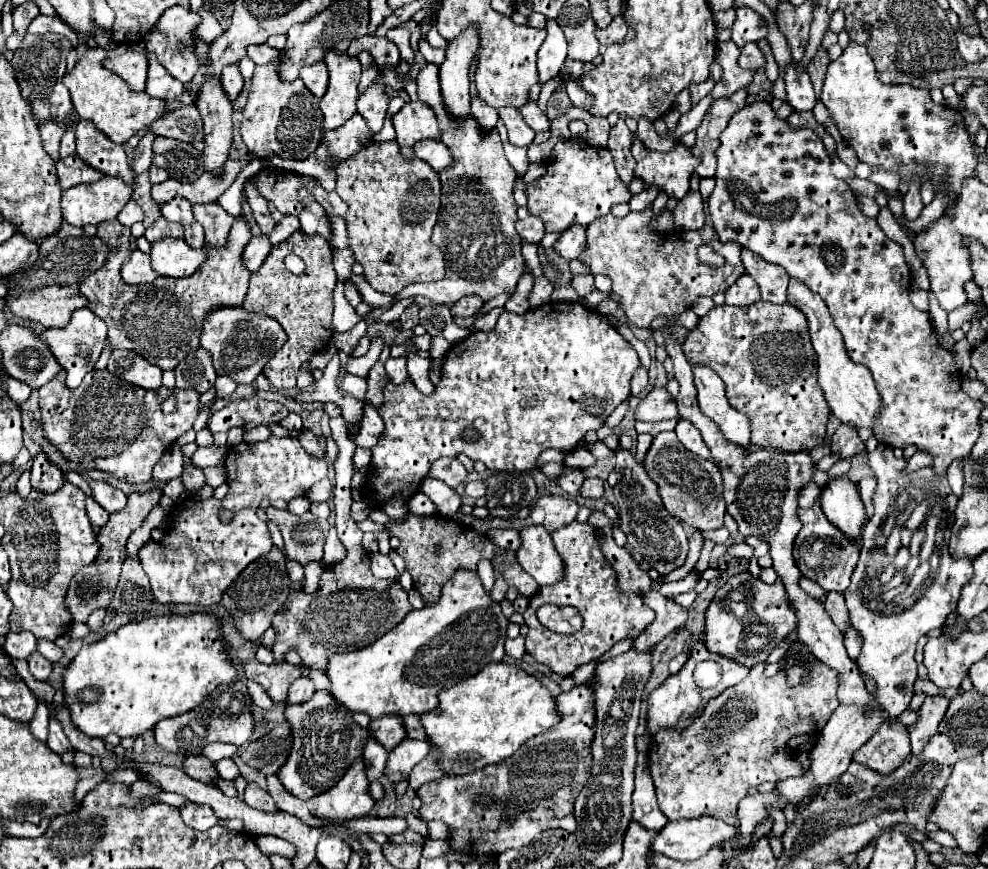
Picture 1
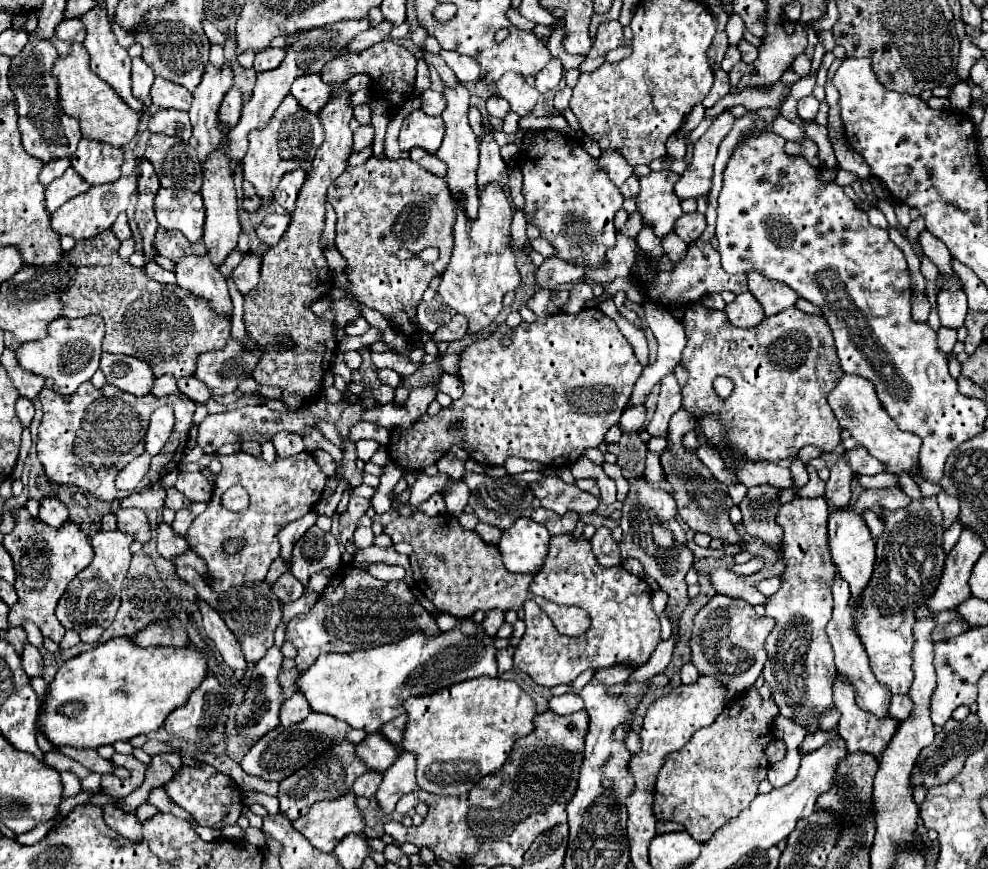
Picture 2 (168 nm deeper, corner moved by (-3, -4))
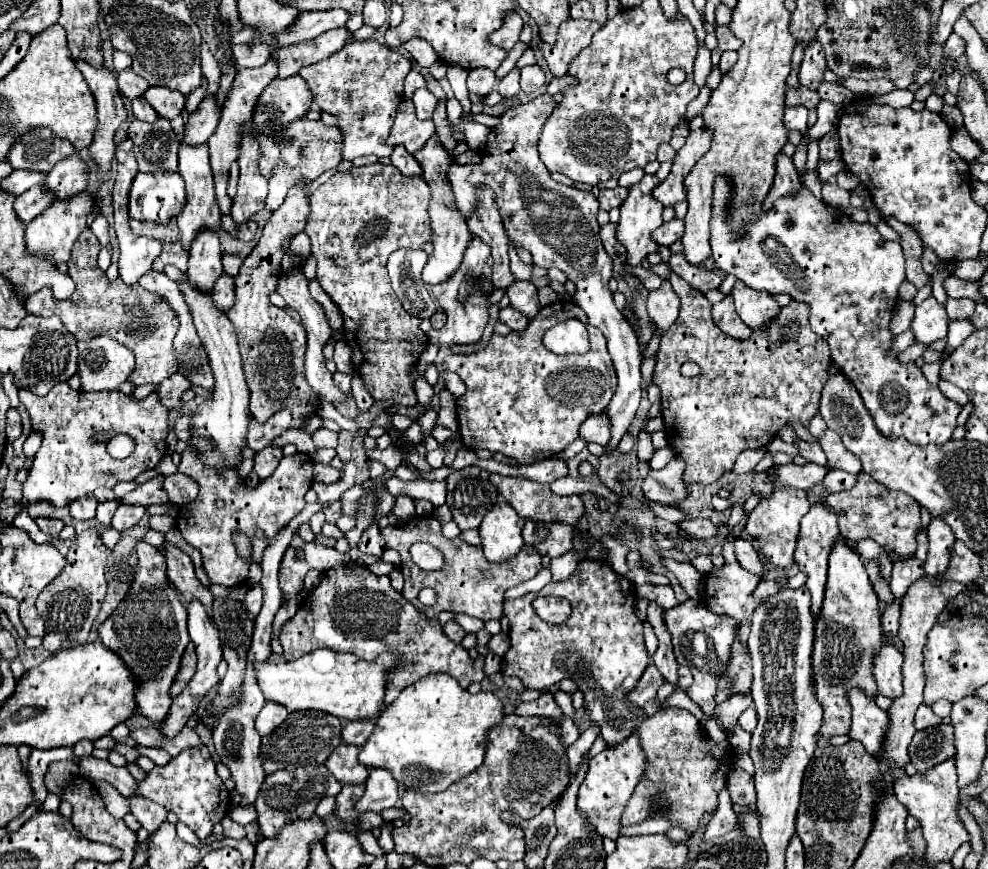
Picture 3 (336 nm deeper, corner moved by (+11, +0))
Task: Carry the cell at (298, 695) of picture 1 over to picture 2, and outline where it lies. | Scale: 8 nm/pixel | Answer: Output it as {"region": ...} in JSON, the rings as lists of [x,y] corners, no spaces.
{"region":[[[294,693],[288,701],[284,701],[284,705],[280,709],[280,725],[290,727],[294,723],[300,723],[308,717],[308,713],[310,713],[310,709],[308,709],[306,697],[300,697],[300,693]]]}

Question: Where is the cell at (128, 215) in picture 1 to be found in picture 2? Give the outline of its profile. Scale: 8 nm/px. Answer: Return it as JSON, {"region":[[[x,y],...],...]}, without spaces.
{"region":[[[120,213],[110,229],[112,229],[112,233],[114,233],[120,241],[124,241],[124,239],[128,239],[128,237],[132,235],[132,233],[130,233],[130,225],[128,225],[128,219],[126,219],[126,213]]]}

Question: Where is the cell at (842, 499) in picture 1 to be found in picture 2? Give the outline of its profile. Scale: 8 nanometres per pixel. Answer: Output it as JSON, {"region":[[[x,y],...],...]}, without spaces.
{"region":[[[852,507],[844,509],[844,513],[830,513],[828,519],[828,545],[830,545],[830,555],[832,555],[832,563],[836,565],[838,573],[842,579],[846,579],[850,583],[850,593],[854,597],[856,603],[860,603],[860,597],[864,593],[864,589],[868,587],[868,581],[872,579],[872,571],[874,571],[874,561],[876,561],[876,543],[864,523],[862,517],[856,517],[856,513],[852,513]]]}

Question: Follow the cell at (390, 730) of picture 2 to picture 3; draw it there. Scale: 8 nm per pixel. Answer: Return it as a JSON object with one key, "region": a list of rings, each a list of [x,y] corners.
{"region":[[[366,719],[366,721],[344,721],[342,727],[342,741],[350,743],[350,745],[364,745],[366,737],[370,737],[370,733],[374,731],[376,721],[374,719]]]}

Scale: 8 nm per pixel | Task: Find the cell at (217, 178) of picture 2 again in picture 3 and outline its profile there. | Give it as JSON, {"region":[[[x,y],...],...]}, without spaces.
{"region":[[[200,229],[190,245],[190,259],[186,275],[202,291],[212,291],[216,279],[222,275],[222,251],[218,233]]]}

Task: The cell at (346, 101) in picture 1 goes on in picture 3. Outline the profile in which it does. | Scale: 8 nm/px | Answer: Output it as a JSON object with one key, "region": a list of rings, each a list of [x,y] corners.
{"region":[[[298,181],[298,185],[294,185],[294,189],[290,189],[286,201],[280,205],[280,209],[276,209],[272,213],[272,217],[266,221],[260,241],[256,243],[252,253],[244,259],[244,263],[240,267],[240,273],[236,275],[236,301],[230,307],[230,311],[226,313],[228,319],[232,321],[234,329],[236,329],[236,335],[238,335],[242,363],[244,363],[244,375],[246,375],[248,389],[252,393],[252,397],[250,397],[250,413],[252,413],[252,417],[256,421],[266,421],[268,417],[272,417],[280,409],[290,409],[292,415],[296,417],[296,421],[302,421],[302,417],[314,415],[320,409],[318,395],[310,389],[310,385],[306,381],[306,375],[304,375],[306,329],[304,329],[302,321],[292,319],[286,313],[286,309],[280,309],[280,307],[270,303],[270,293],[276,291],[278,277],[280,277],[280,263],[282,263],[282,257],[284,257],[284,243],[286,243],[288,237],[298,235],[306,227],[306,221],[308,221],[308,215],[310,215],[308,191],[310,191],[310,183]]]}

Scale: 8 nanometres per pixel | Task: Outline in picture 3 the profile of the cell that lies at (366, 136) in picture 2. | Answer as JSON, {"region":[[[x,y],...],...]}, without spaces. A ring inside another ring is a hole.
{"region":[[[298,119],[284,129],[284,135],[292,137],[292,143],[280,147],[282,161],[274,167],[274,175],[268,183],[270,185],[270,191],[266,197],[268,211],[276,211],[282,205],[290,185],[294,185],[300,179],[314,181],[318,175],[322,175],[324,171],[328,171],[332,167],[338,167],[338,163],[342,161],[342,133],[338,133],[338,127],[328,127],[322,121]],[[300,147],[304,149],[304,155],[300,155]]]}

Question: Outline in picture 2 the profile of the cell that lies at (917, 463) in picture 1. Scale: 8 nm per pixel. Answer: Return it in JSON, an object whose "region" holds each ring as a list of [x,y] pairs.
{"region":[[[878,473],[878,475],[856,475],[854,477],[862,489],[884,489],[886,485],[898,485],[898,481],[892,481],[888,473]]]}

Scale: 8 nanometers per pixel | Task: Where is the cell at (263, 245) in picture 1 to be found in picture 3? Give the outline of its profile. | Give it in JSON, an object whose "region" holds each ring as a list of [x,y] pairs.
{"region":[[[222,273],[212,289],[212,297],[214,297],[214,303],[218,305],[218,309],[228,311],[234,303],[234,277],[228,273]]]}

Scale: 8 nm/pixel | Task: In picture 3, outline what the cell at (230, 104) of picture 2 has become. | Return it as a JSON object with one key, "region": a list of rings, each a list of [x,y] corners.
{"region":[[[208,95],[202,99],[202,103],[198,105],[198,109],[190,115],[190,121],[184,129],[182,141],[190,143],[190,145],[198,145],[198,143],[206,143],[208,137],[214,133],[218,121],[220,121],[220,111],[222,107],[216,105],[216,97]]]}

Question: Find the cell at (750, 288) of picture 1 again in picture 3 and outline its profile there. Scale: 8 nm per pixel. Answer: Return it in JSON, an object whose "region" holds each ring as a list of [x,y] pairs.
{"region":[[[726,295],[720,303],[712,305],[712,319],[726,335],[730,335],[734,339],[746,339],[752,333],[750,327],[738,317],[738,313],[734,309],[734,301],[730,295]]]}

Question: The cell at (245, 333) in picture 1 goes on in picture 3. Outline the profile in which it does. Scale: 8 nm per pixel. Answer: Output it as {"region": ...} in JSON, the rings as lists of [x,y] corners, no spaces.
{"region":[[[174,373],[170,375],[166,381],[162,381],[156,389],[156,393],[160,395],[162,399],[162,405],[166,405],[168,409],[178,409],[182,403],[180,403],[180,395],[190,389],[192,383],[190,379],[182,377],[182,373]]]}

